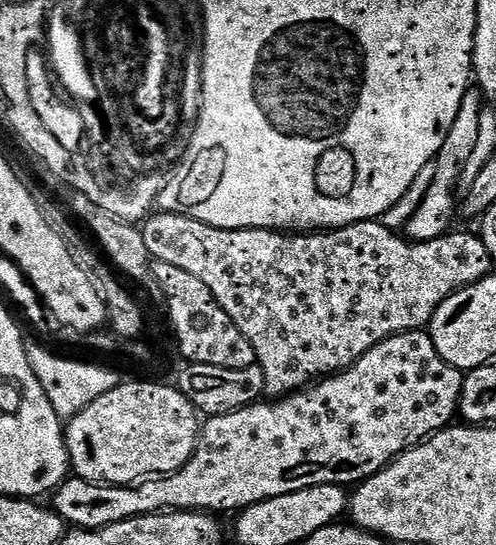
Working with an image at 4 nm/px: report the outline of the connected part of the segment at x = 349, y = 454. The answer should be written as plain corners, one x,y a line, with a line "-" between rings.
408,329
405,333
397,333
373,345
355,365
349,365
341,373
323,377
317,383
311,384
299,392
287,393
286,396
274,400
266,399
261,403
244,407
240,411
232,411
228,415
206,417
198,434
198,446
194,448
194,453
190,456
188,463
183,469
178,469
175,473
169,475
158,475
153,479
143,479
132,485
104,485
101,481
85,481
83,477
71,476
54,490
52,494
52,500
54,500
52,508
67,526
75,529
103,529
112,523
120,523
124,519
143,517
149,513
161,513
163,511
218,511
214,509
241,511
269,497
288,495
292,491
304,491
304,487
316,487
317,485
354,487
370,477
375,477
382,468
389,465
401,453
406,453
409,449
416,448
427,437
433,437
441,429
447,428
459,416
462,403
463,380
463,370
450,365
438,354
429,332
422,329

